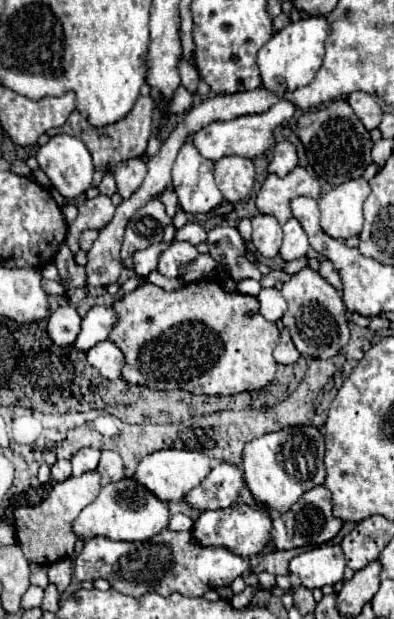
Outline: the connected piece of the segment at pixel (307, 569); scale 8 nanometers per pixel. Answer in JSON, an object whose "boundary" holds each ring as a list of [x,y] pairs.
{"boundary":[[[321,545],[291,559],[289,573],[307,589],[335,585],[343,579],[345,557],[341,545]]]}

